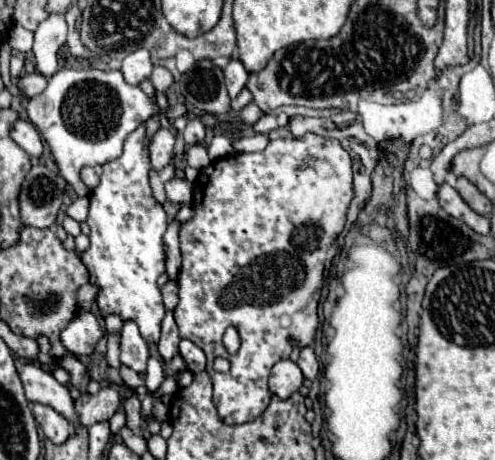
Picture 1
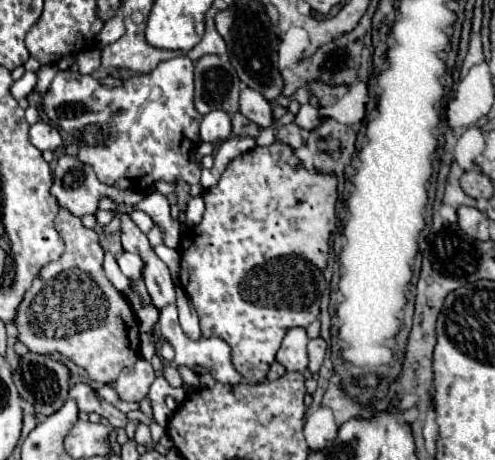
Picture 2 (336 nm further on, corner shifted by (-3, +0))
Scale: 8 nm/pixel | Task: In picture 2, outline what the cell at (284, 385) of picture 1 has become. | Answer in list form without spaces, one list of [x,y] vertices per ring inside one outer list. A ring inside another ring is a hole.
[[[292,328],[282,340],[282,346],[276,354],[276,362],[280,362],[286,372],[302,372],[308,368],[308,356],[306,356],[306,344],[308,336],[304,328]]]

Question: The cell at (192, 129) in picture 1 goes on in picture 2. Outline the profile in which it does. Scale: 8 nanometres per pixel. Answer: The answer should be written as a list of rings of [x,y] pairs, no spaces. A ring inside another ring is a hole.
[[[214,110],[214,112],[206,114],[200,122],[200,140],[218,146],[232,132],[232,122],[230,120],[232,120],[230,114],[226,114],[222,110]]]

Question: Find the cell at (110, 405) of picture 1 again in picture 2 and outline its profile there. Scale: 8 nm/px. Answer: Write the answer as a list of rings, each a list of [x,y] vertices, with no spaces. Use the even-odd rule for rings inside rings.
[[[140,358],[132,368],[124,368],[118,376],[118,380],[114,382],[114,390],[118,392],[120,400],[126,402],[140,402],[142,398],[146,398],[150,384],[154,382],[156,374],[154,368],[148,360]]]

